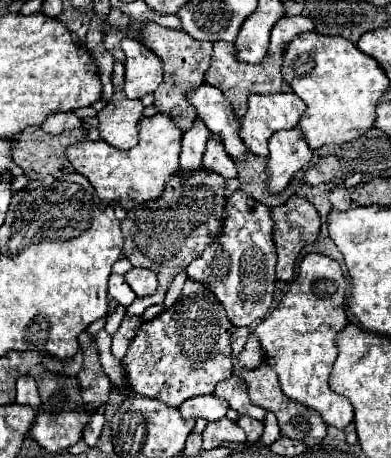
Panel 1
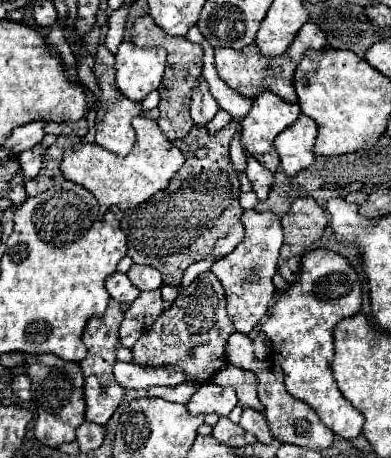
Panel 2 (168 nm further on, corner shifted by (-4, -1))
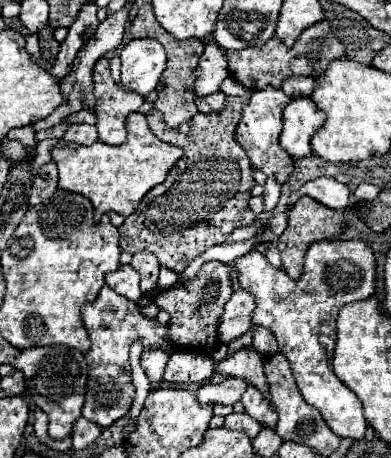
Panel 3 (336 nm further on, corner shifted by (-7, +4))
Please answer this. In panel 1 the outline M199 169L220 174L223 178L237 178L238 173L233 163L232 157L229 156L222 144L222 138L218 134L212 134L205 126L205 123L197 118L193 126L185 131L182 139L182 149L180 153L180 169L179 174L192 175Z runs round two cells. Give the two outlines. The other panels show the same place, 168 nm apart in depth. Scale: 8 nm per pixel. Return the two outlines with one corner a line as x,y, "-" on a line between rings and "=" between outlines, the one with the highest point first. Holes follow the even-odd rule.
197,118
193,126
185,131
180,153
179,174
192,175
202,169
202,158
211,135
212,133
200,118
=
212,134
209,138
202,158
202,169
220,174
225,179
238,176
233,159
225,150
222,138
218,134

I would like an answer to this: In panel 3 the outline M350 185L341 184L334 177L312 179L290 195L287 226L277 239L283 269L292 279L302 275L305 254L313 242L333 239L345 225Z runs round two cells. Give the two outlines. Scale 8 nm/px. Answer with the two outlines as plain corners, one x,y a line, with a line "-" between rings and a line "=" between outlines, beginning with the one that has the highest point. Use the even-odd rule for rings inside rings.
334,177
315,178
290,195
289,205
294,205
302,196
309,196
331,210
348,212
350,190
350,185
341,184
=
302,196
294,205
288,207
287,226
277,239
278,253
281,256
283,269
292,279
302,275
305,254
313,242
333,239
345,225
346,212
331,210
320,204
315,197

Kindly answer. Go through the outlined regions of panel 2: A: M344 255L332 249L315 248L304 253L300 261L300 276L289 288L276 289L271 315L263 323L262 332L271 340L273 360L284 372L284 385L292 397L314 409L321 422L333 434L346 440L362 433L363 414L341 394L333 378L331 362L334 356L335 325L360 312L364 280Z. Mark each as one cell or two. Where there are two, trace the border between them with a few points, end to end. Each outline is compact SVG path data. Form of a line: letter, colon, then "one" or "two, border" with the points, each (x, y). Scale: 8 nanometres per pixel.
A: one

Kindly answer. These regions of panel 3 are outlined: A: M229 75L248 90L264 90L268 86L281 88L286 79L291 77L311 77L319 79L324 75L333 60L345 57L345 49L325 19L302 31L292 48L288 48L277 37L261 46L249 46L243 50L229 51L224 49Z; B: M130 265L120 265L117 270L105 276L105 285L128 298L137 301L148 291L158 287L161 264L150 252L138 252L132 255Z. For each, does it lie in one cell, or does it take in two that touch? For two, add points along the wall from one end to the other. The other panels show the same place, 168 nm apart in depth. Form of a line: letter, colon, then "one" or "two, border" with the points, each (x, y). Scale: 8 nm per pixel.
A: one
B: two, border (129, 265), (138, 273), (138, 284), (143, 294)

